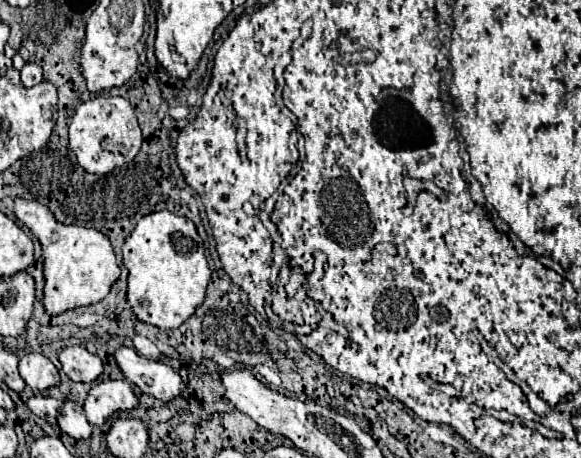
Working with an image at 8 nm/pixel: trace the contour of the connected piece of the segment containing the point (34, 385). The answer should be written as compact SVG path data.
M25 354L19 360L19 372L35 392L45 392L59 384L59 370L43 354Z

